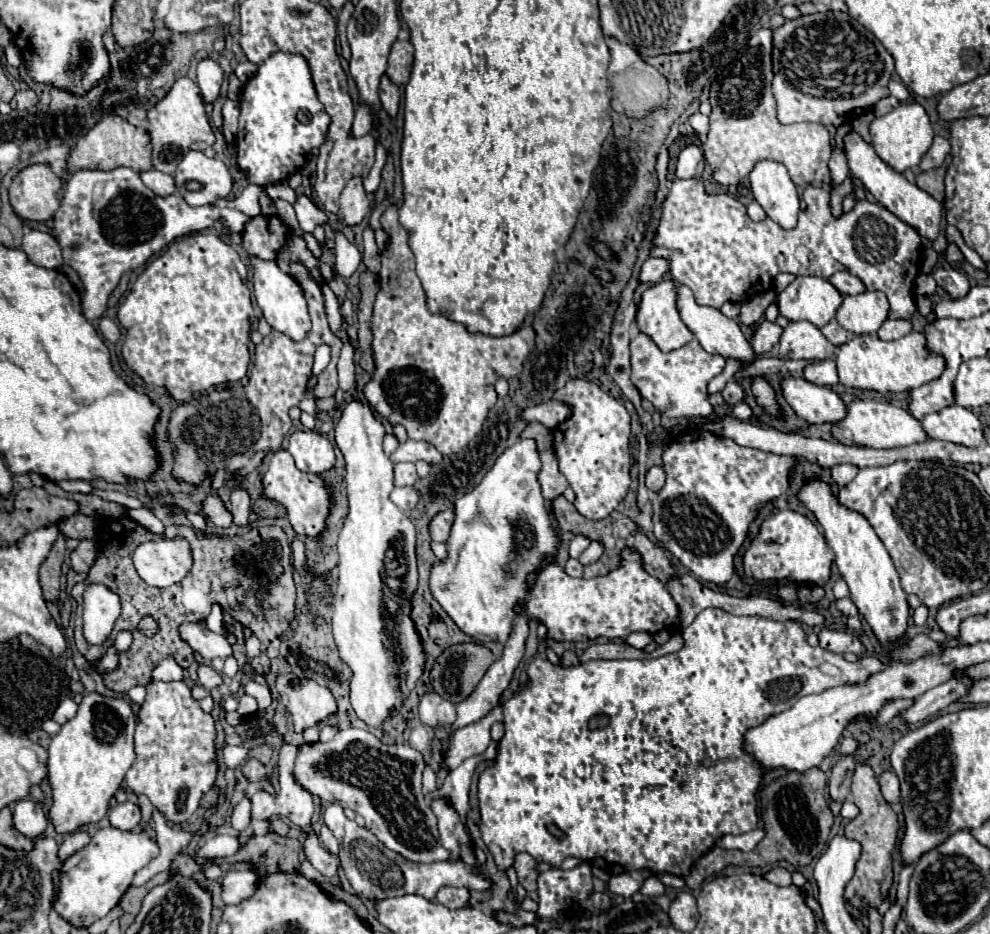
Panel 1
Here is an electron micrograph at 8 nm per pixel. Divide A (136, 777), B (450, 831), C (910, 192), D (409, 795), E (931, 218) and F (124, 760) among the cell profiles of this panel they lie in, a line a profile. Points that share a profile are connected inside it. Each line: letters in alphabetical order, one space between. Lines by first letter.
A
B
C E
D
F

